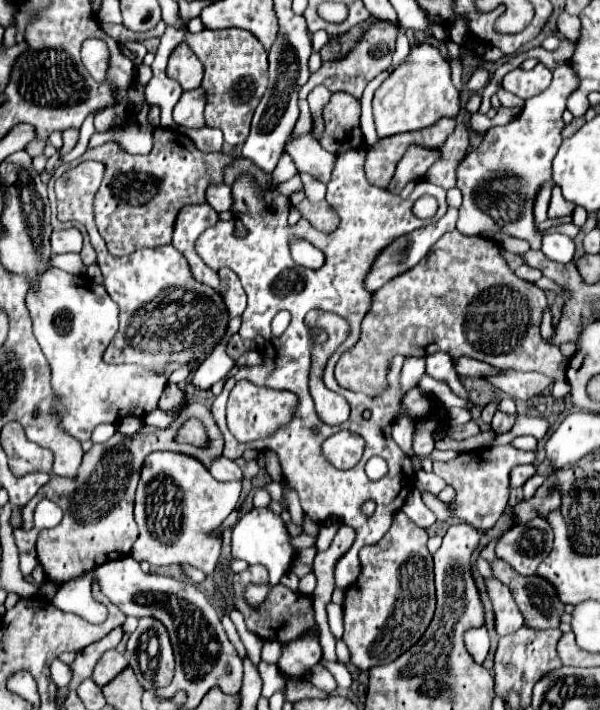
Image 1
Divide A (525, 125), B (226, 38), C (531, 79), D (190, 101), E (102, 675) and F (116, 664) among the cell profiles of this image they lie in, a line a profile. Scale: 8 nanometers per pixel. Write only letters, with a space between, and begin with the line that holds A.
A
B
C
D
E F

